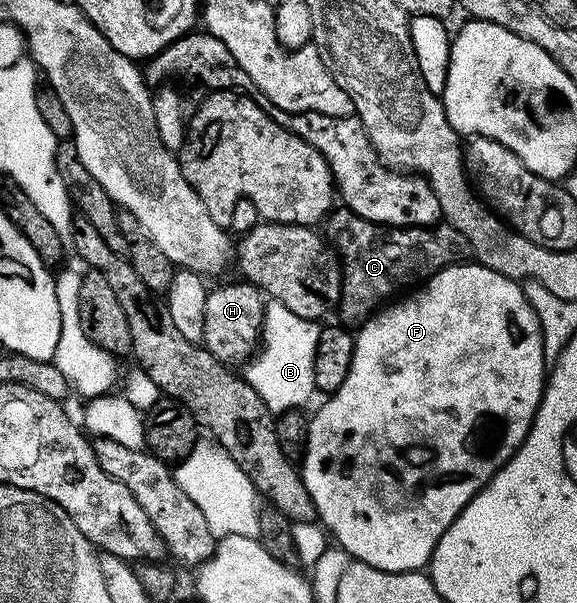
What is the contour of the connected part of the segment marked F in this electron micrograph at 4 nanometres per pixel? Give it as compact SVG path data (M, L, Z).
M457 264L448 266L444 270L440 270L427 279L419 288L413 289L401 302L393 301L393 306L385 305L383 308L377 309L367 322L359 327L358 333L355 335L356 347L354 348L354 360L350 364L350 372L346 376L346 380L342 380L342 388L338 388L335 392L327 395L323 399L324 403L320 406L320 411L316 415L311 415L308 423L308 446L304 450L302 459L302 477L306 492L310 492L310 496L316 505L316 513L321 519L332 518L332 534L336 537L335 545L339 549L348 553L349 559L365 562L379 570L385 570L391 574L407 574L409 572L420 572L431 563L432 554L436 550L436 546L440 543L441 536L450 528L450 524L454 524L456 517L466 508L466 504L472 497L479 492L487 484L490 479L502 469L502 467L511 460L514 453L524 442L524 438L530 432L532 421L536 415L536 409L540 406L540 397L544 395L546 385L546 359L544 349L542 348L540 325L538 318L534 312L534 308L530 308L530 304L524 295L524 287L515 278L507 278L498 272L494 272L490 268L479 264L471 264L472 266L464 266L465 264Z

